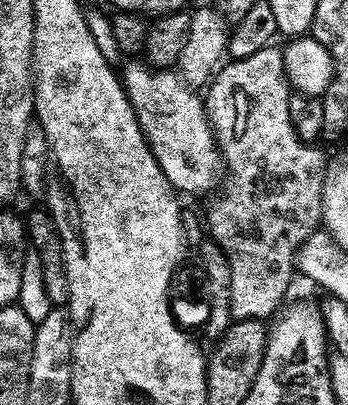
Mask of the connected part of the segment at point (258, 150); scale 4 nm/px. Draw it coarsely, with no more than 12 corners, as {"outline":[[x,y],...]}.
{"outline":[[284,50],[206,90],[210,234],[232,317],[281,313],[330,158],[294,132]]}

